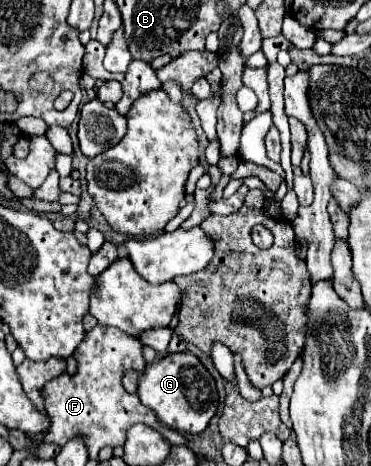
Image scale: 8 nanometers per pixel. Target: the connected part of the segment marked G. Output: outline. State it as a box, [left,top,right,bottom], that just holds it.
[138,352,218,434]

